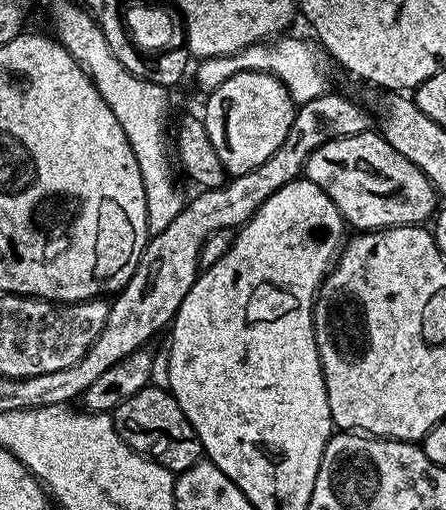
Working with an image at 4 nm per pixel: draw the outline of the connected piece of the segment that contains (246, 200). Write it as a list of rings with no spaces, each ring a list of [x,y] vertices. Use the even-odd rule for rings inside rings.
[[[330,90],[319,98],[311,98],[311,102],[300,105],[294,111],[291,130],[287,130],[283,146],[279,146],[279,150],[275,150],[275,154],[271,154],[263,166],[255,166],[255,170],[247,174],[234,176],[219,188],[198,191],[198,196],[186,203],[167,230],[150,235],[135,266],[135,274],[131,274],[120,292],[112,297],[103,330],[83,359],[75,362],[76,368],[89,366],[90,382],[87,382],[87,386],[91,386],[95,378],[107,374],[107,370],[111,370],[115,362],[127,358],[127,354],[146,347],[156,332],[164,328],[166,331],[172,325],[183,298],[187,298],[199,275],[199,250],[207,234],[220,228],[236,229],[246,224],[257,213],[259,206],[263,206],[263,202],[275,194],[275,190],[287,186],[304,173],[307,158],[311,158],[319,146],[370,131],[369,116],[371,120],[370,109],[368,112],[360,108],[355,101],[340,96],[336,90]]]

